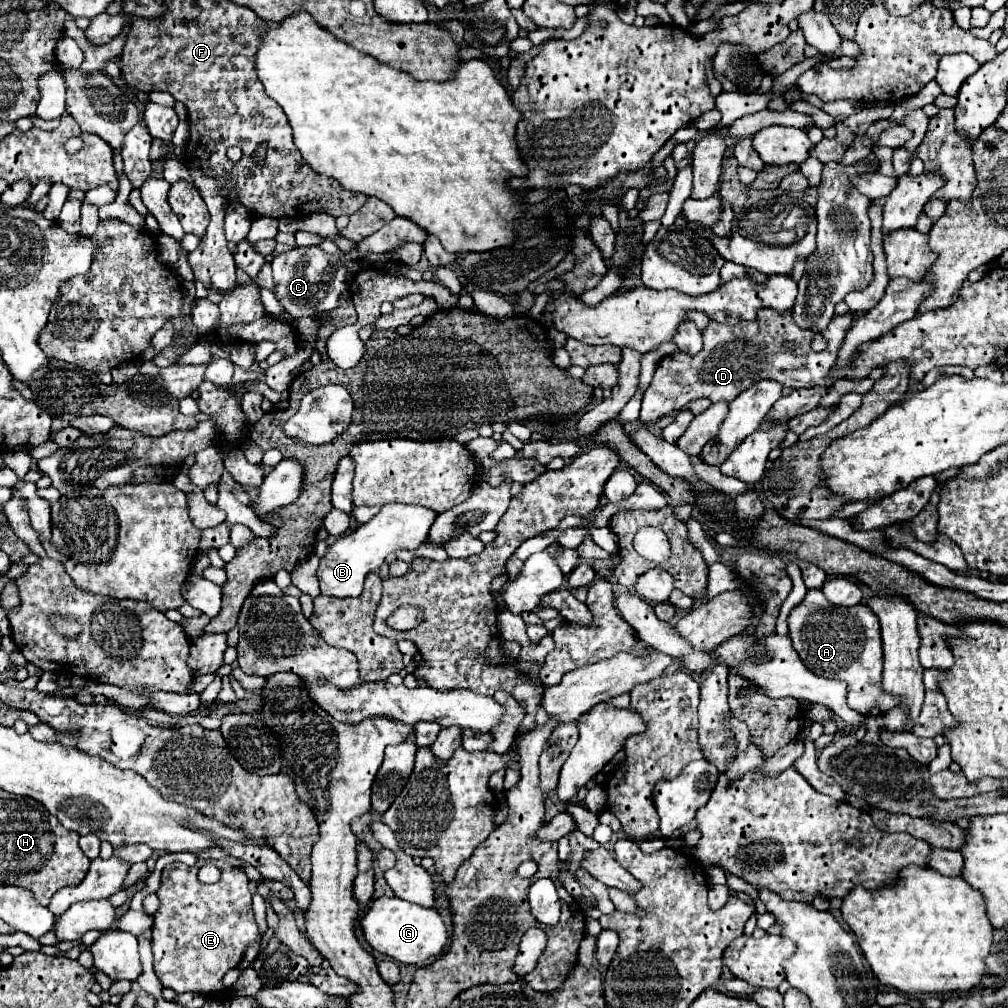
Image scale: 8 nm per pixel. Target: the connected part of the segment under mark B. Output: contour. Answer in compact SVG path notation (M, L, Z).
M400 502L384 504L382 510L370 522L358 526L354 532L338 538L334 544L328 546L326 556L320 560L318 566L318 580L322 594L338 598L362 594L366 574L378 570L388 554L396 554L398 550L416 550L422 542L426 542L430 526L434 524L436 516L438 512L426 506L400 504Z

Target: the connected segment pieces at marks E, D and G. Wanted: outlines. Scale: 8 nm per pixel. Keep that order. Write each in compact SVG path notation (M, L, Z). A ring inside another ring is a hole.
M198 858L194 866L186 866L182 862L172 862L162 872L162 884L156 892L160 898L160 908L154 914L154 926L152 926L152 954L154 954L154 972L160 978L164 988L174 990L176 994L192 992L192 994L226 994L226 986L222 984L222 978L228 970L238 968L242 962L246 950L250 944L260 940L260 930L254 920L252 912L252 898L248 888L248 878L244 870L228 864L226 860L204 860ZM204 864L220 866L222 878L216 884L202 884L198 880L198 868Z
M760 310L754 322L740 322L734 326L710 322L702 332L704 346L706 346L702 354L688 356L688 354L676 352L672 356L662 358L662 362L654 372L652 384L642 398L640 420L656 422L658 418L674 410L682 410L688 402L698 398L710 398L712 402L720 402L720 400L730 402L742 390L750 388L754 382L762 378L778 378L778 382L790 388L810 388L816 384L826 384L828 368L830 364L834 364L838 346L842 344L842 338L852 324L854 324L852 314L834 316L830 326L822 334L828 344L826 350L814 352L810 348L814 340L814 332L798 328L792 320L792 312L774 314L774 310ZM784 340L798 342L798 350L794 350L794 354L790 354L788 350L782 350Z
M382 896L372 902L364 918L360 920L364 938L368 944L384 956L390 956L394 962L426 966L438 960L448 942L446 926L436 908L424 908L402 900L398 896Z

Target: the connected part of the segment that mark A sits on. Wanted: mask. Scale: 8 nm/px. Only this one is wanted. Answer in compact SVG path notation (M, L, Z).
M808 590L804 600L790 612L788 616L790 638L794 650L806 662L810 670L822 674L826 678L838 678L848 684L848 706L858 710L864 716L886 714L894 708L894 698L882 690L882 644L880 644L880 624L876 614L866 604L856 604L852 608L842 608L826 600L820 590Z

